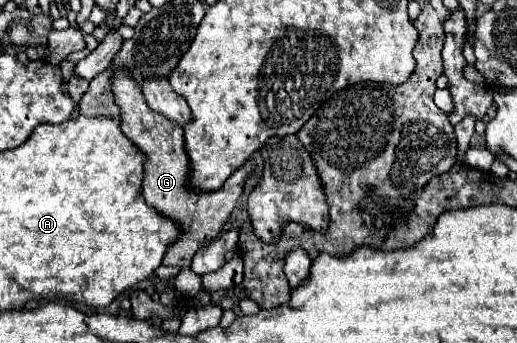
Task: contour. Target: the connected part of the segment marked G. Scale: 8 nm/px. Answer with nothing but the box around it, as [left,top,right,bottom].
[111,68,253,268]

